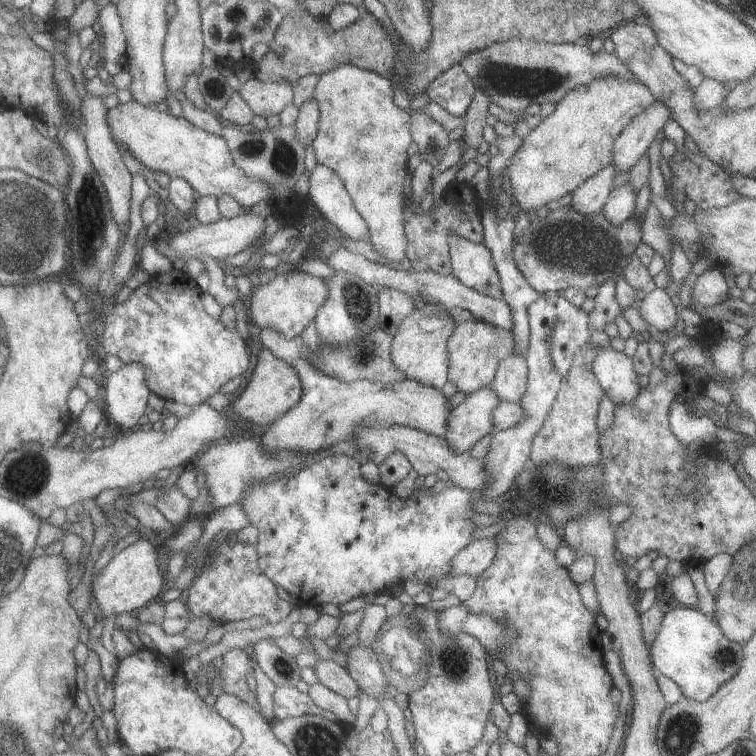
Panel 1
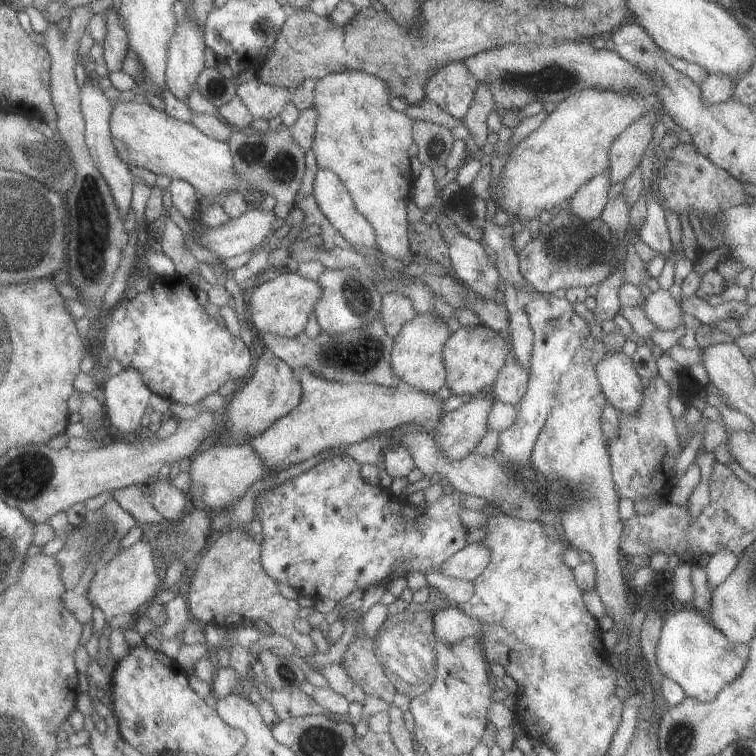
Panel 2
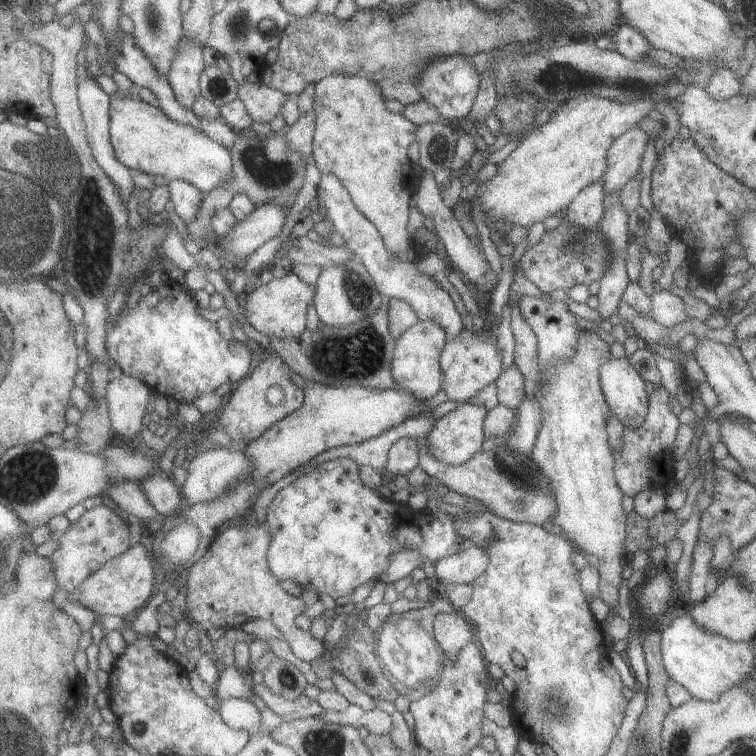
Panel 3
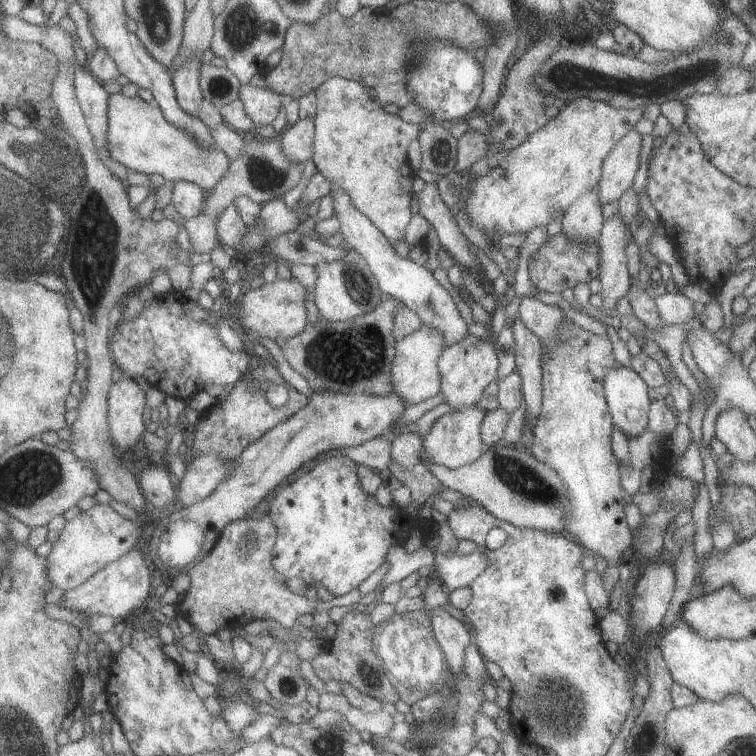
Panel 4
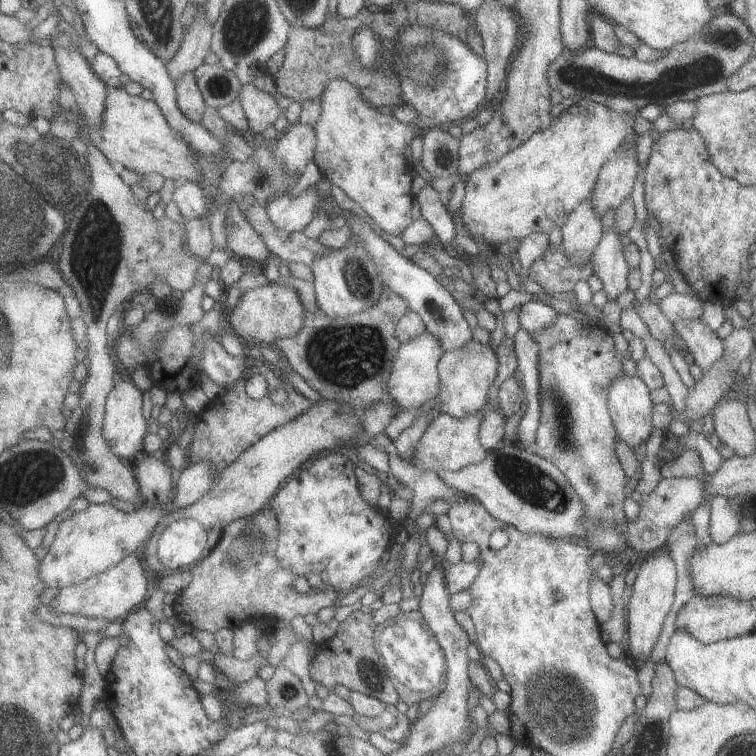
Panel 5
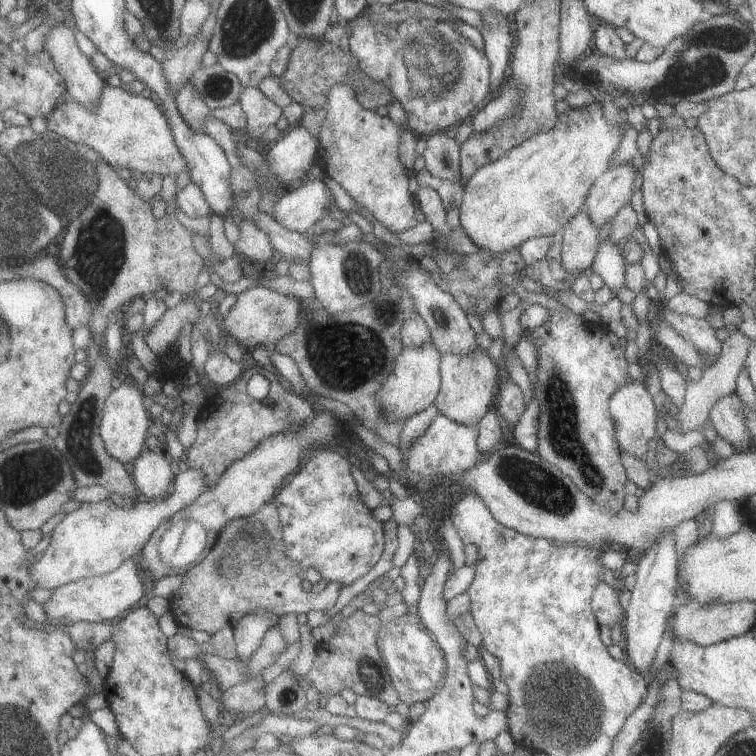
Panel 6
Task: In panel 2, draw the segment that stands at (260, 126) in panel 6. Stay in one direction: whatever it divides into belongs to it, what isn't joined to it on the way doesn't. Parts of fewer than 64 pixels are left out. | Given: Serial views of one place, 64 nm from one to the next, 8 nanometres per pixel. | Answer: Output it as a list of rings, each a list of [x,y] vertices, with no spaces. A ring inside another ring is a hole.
[[[258,78],[246,83],[239,83],[236,87],[237,95],[242,99],[242,102],[246,105],[246,108],[250,110],[250,114],[256,118],[272,118],[272,116],[278,116],[280,112],[285,110],[286,104],[291,102],[291,96],[293,95],[292,89],[280,88],[279,86],[269,85],[262,82]]]

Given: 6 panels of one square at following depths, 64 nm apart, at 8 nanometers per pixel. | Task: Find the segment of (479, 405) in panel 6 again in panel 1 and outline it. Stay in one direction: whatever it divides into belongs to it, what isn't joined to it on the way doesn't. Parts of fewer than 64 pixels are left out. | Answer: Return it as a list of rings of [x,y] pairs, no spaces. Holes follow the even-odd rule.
[[[474,319],[455,325],[454,332],[447,340],[448,370],[447,381],[458,388],[458,392],[470,394],[480,388],[492,385],[498,366],[514,350],[511,330],[496,328],[493,324]]]

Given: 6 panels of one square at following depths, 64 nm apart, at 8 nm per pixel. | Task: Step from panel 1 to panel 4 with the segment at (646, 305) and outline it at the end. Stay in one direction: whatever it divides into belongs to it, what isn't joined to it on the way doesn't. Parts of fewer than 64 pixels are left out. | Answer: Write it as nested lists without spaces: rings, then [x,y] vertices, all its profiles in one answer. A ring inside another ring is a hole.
[[[670,290],[668,293],[655,296],[654,304],[658,310],[658,316],[662,320],[662,324],[673,325],[685,323],[689,320],[694,320],[694,302],[682,293]]]

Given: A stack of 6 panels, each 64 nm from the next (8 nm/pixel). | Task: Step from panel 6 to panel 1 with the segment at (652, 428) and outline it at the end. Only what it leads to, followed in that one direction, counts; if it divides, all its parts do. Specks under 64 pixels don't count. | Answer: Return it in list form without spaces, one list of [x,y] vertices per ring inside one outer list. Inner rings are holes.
[[[611,346],[598,347],[592,362],[592,372],[606,398],[610,398],[616,406],[631,405],[640,394],[639,375],[634,370],[632,359],[623,352],[615,351]]]

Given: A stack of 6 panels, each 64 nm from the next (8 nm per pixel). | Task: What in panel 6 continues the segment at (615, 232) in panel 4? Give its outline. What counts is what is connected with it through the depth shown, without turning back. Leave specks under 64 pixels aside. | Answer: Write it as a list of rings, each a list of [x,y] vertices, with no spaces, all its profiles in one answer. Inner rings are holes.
[[[606,239],[597,248],[591,269],[602,278],[604,284],[616,295],[625,286],[626,261],[621,253],[621,245]]]

